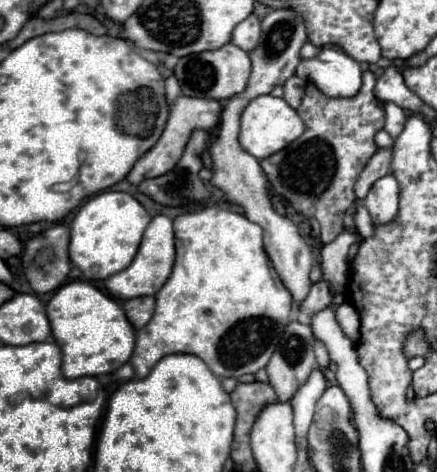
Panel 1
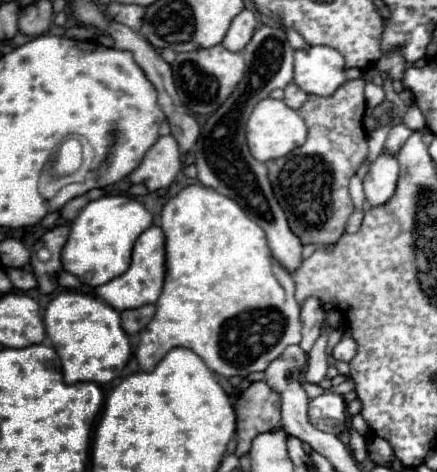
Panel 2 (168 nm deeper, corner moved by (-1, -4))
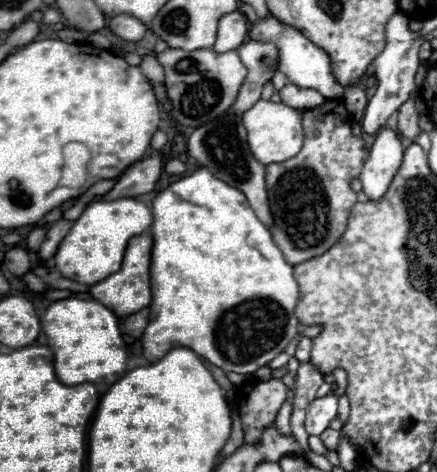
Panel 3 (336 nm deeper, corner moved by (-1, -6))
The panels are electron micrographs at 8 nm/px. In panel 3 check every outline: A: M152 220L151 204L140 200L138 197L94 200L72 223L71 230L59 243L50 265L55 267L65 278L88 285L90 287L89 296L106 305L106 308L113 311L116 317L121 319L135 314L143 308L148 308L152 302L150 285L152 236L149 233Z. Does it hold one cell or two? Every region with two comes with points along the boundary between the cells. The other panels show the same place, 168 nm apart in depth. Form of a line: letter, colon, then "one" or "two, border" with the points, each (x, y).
A: two, border (148, 232), (133, 235), (127, 241), (119, 268), (90, 287)

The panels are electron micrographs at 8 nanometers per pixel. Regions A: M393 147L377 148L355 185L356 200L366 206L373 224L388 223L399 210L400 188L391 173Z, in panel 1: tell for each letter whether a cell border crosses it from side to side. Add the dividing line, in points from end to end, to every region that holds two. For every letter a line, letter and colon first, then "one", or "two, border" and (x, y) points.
A: two, border (390, 173), (382, 175), (369, 188), (362, 202)

